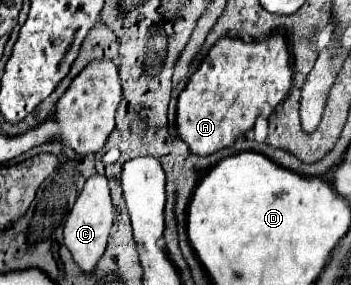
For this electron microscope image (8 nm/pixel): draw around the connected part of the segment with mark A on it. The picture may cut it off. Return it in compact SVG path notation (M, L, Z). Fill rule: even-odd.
M273 34L263 42L245 44L239 38L223 36L201 62L201 66L191 74L187 88L179 94L177 100L177 130L181 140L195 152L197 156L209 156L219 152L221 148L231 146L241 134L253 128L255 120L269 118L273 110L289 96L293 88L293 64L287 38L283 34Z

